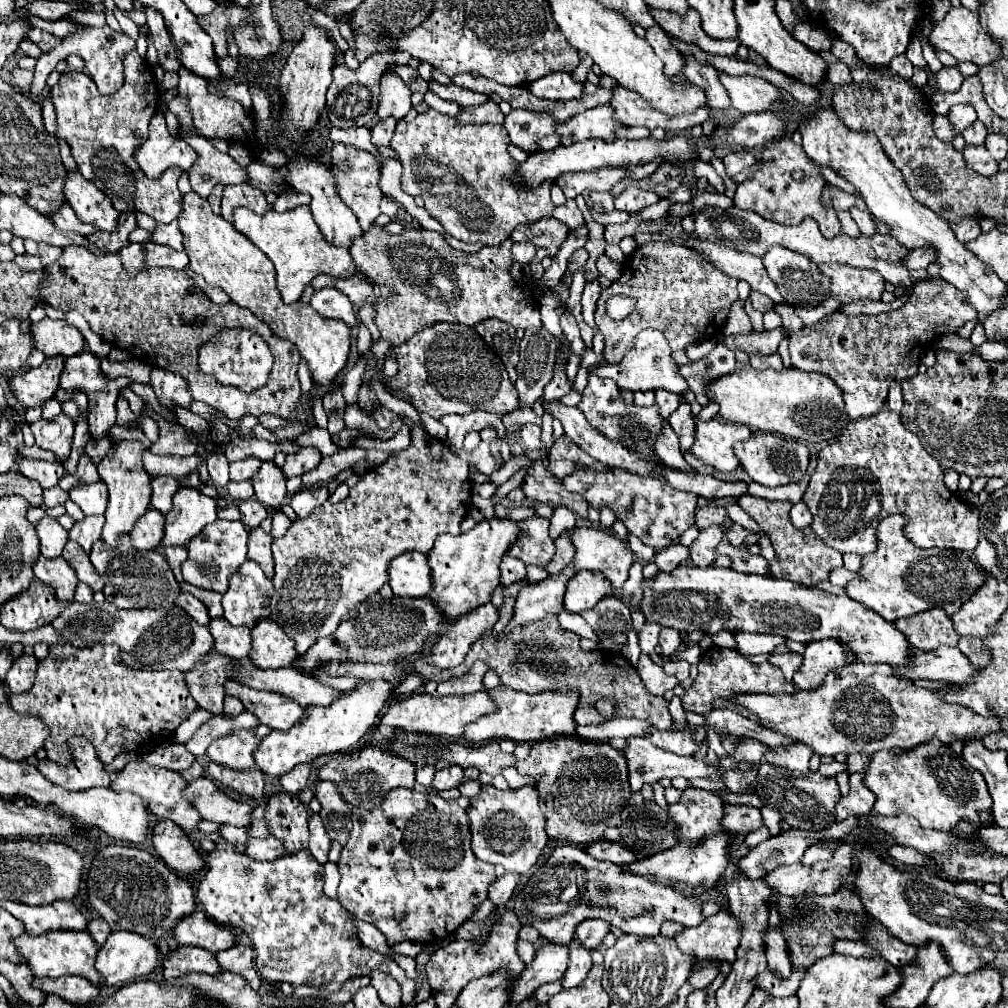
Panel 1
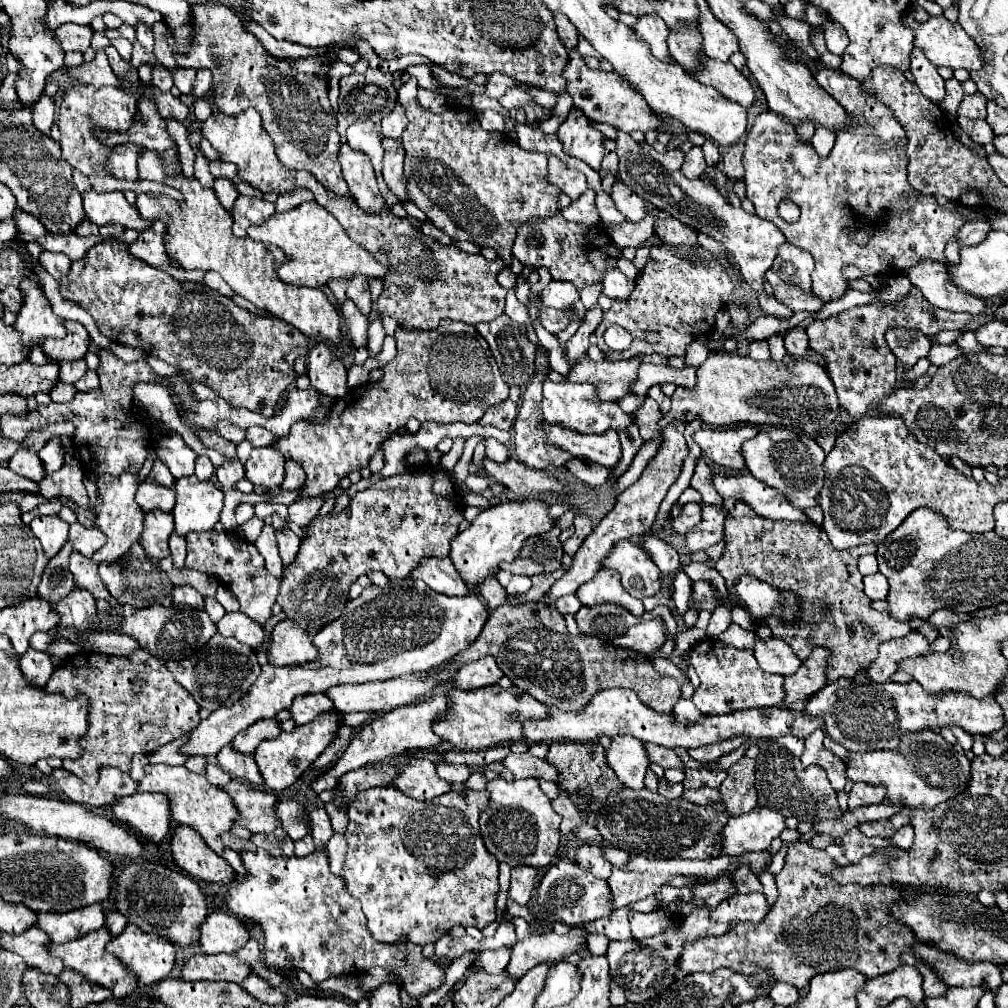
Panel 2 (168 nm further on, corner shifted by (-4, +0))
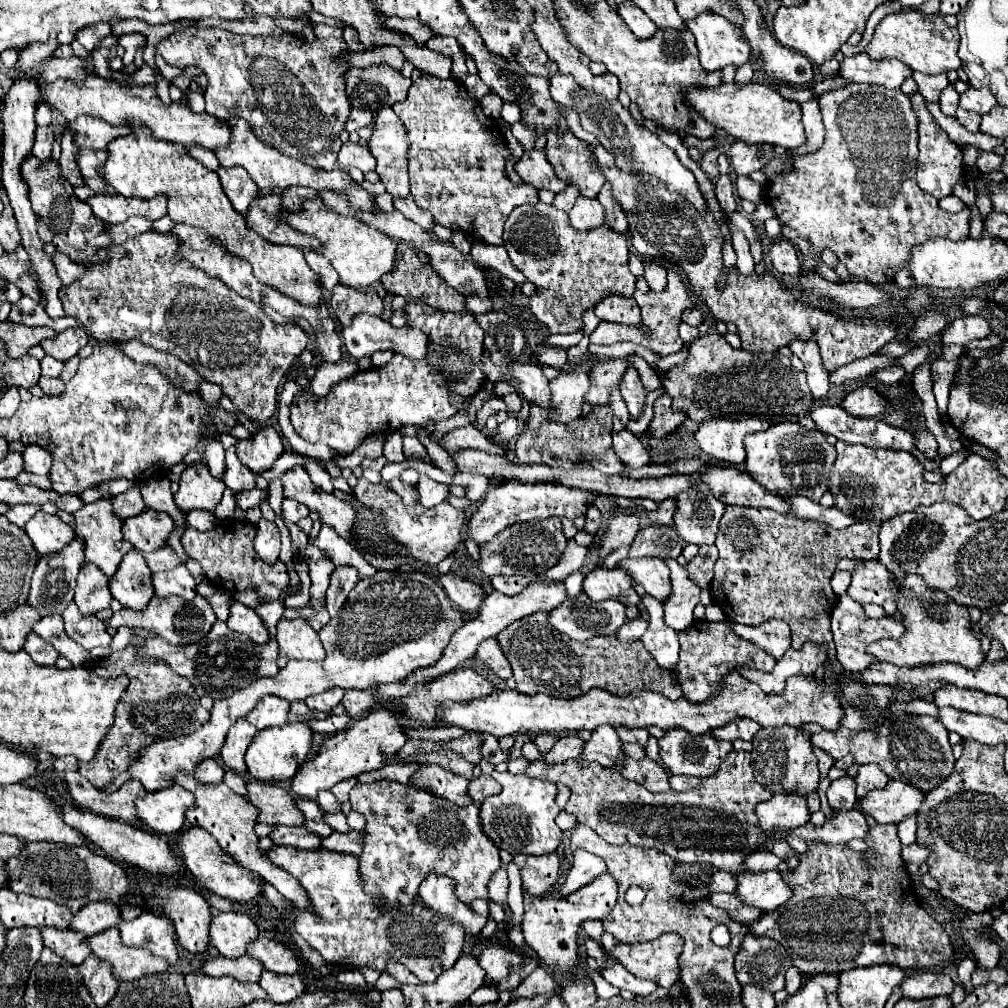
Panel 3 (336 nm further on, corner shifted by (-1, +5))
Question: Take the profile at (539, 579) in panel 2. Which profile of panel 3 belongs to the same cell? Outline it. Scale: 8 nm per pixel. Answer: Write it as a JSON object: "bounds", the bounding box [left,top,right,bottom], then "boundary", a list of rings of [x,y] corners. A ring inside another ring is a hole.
{"bounds":[537,540,587,582],"boundary":[[[569,540],[567,548],[565,548],[565,552],[561,556],[561,560],[553,568],[549,568],[547,572],[543,572],[537,580],[539,582],[545,582],[545,580],[561,582],[561,580],[565,580],[571,572],[579,570],[585,564],[585,554],[587,554],[587,548],[581,548],[573,540]]]}

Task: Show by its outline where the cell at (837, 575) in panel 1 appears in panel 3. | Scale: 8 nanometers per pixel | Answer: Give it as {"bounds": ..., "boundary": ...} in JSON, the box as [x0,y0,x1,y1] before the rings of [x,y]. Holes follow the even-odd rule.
{"bounds":[847,560,901,616],"boundary":[[[879,560],[861,562],[855,568],[851,586],[847,590],[847,594],[859,604],[881,604],[887,616],[891,616],[897,610],[895,600],[899,592],[901,590],[887,568],[885,568],[885,580],[883,580],[883,564],[879,564]]]}

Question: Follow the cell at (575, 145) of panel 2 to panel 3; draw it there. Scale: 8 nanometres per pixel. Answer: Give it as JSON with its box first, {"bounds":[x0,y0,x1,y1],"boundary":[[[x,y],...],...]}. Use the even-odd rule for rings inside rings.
{"bounds":[547,130,605,198],"boundary":[[[571,130],[547,132],[547,158],[551,160],[559,178],[577,186],[583,196],[595,198],[605,184],[603,172],[597,168],[595,146],[577,138]]]}

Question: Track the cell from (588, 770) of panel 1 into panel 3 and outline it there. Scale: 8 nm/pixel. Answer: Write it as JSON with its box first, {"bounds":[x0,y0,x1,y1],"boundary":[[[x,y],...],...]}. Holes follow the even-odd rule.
{"bounds":[545,734,585,764],"boundary":[[[565,734],[561,736],[555,746],[545,754],[545,760],[549,764],[561,764],[567,760],[575,760],[581,762],[581,754],[583,754],[583,746],[585,740],[581,740],[577,734]]]}

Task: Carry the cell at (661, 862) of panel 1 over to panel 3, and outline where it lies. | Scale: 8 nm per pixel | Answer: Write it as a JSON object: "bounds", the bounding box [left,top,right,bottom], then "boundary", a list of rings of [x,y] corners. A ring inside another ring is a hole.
{"bounds":[755,794,809,836],"boundary":[[[775,794],[771,800],[757,804],[755,814],[763,834],[773,836],[777,830],[791,830],[809,822],[807,800],[803,796]]]}

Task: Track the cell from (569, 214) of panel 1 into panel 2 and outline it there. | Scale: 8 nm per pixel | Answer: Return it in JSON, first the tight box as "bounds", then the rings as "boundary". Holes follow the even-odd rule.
{"bounds":[560,189,600,227],"boundary":[[[586,189],[586,193],[572,201],[566,209],[560,211],[564,219],[568,221],[576,221],[576,223],[584,223],[588,227],[594,227],[598,225],[600,217],[598,217],[598,211],[596,211],[596,205],[594,205],[594,191],[592,189]]]}

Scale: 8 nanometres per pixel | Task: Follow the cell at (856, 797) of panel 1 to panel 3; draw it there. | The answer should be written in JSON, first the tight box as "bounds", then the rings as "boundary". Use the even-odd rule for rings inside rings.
{"bounds":[855,764,889,800],"boundary":[[[867,764],[867,766],[859,768],[855,782],[857,782],[857,798],[861,800],[863,796],[867,796],[869,790],[883,788],[889,782],[889,778],[885,776],[885,772],[877,764]]]}

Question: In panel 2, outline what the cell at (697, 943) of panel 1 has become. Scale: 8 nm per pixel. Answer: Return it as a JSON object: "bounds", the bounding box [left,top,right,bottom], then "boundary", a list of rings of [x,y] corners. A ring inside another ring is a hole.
{"bounds":[710,893,770,923],"boundary":[[[748,893],[748,895],[732,895],[726,901],[722,901],[718,905],[718,909],[714,909],[710,913],[712,921],[722,921],[722,923],[744,923],[744,921],[752,921],[758,923],[766,917],[766,913],[770,911],[770,905],[764,897],[764,893]]]}

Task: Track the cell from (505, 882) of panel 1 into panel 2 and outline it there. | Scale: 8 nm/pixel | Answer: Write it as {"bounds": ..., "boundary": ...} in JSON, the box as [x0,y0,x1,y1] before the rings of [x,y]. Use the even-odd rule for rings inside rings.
{"bounds":[508,865,538,905],"boundary":[[[528,865],[514,867],[508,897],[514,899],[518,905],[526,905],[532,897],[536,877],[538,877],[538,869],[534,869],[534,867],[528,867]]]}

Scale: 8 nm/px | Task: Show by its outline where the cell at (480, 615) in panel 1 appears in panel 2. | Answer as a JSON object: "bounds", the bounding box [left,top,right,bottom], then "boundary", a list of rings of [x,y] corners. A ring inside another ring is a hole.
{"bounds":[180,581,488,757],"boundary":[[[390,581],[386,587],[370,585],[356,599],[348,601],[342,615],[318,631],[314,645],[320,649],[316,661],[290,667],[264,665],[260,677],[250,687],[250,693],[236,701],[230,709],[216,709],[208,719],[200,721],[188,735],[180,753],[194,757],[214,757],[218,751],[260,719],[270,719],[282,709],[290,709],[294,697],[328,691],[334,685],[388,681],[404,673],[428,671],[440,667],[466,647],[470,647],[484,623],[488,611],[484,603],[474,597],[449,597],[432,591],[422,581]]]}

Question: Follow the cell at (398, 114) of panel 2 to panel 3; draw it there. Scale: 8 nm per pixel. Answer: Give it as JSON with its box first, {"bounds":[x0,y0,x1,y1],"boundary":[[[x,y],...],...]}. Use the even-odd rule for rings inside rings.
{"bounds":[369,108,409,196],"boundary":[[[385,108],[379,118],[375,118],[373,136],[369,140],[369,150],[377,158],[377,174],[385,184],[387,192],[393,196],[409,194],[407,176],[407,146],[409,134],[393,108]]]}

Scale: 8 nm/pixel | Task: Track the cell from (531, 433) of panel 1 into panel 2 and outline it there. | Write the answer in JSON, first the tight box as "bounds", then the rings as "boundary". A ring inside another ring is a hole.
{"bounds":[544,423,622,467],"boundary":[[[544,423],[544,431],[552,443],[592,463],[598,463],[604,467],[616,467],[622,459],[618,433],[614,429],[608,429],[606,433],[600,433],[600,435],[582,435],[570,429],[562,429],[558,425]]]}

